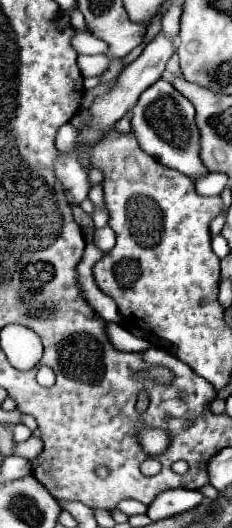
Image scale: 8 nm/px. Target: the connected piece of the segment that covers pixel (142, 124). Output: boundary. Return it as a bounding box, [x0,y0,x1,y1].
[132,79,208,179]

